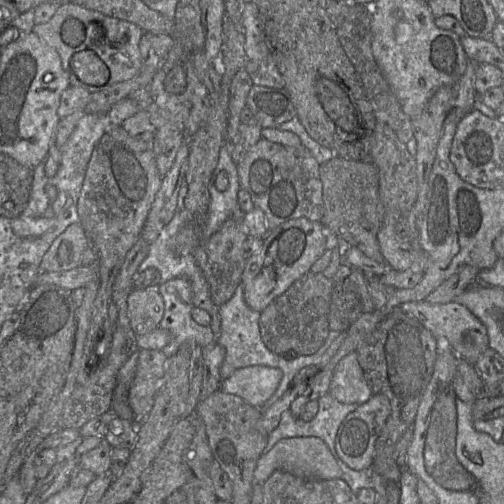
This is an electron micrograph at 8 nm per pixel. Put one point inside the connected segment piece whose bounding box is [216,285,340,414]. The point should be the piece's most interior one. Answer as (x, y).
(240, 336)

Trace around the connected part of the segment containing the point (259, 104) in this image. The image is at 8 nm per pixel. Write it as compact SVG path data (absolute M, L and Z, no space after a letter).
M253 85L246 99L255 123L262 128L277 128L297 117L296 109L285 88L276 89Z

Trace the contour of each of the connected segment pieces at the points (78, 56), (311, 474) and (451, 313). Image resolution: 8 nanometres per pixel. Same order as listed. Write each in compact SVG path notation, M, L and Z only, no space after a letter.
M92 50L75 53L70 61L71 72L90 86L104 86L110 78L106 63Z
M293 437L282 439L277 442L270 451L264 452L264 454L262 454L258 459L256 468L254 470L255 482L262 485L263 482L265 482L276 470L284 470L295 476L305 479L342 479L342 471L338 463L336 462L325 442L317 437Z
M426 300L413 301L401 305L400 308L415 317L440 344L448 345L457 360L465 360L475 365L489 347L485 325L468 308L456 300L444 304L433 304Z

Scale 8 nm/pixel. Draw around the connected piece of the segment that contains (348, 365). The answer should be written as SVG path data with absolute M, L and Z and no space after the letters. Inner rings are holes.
M357 351L339 361L328 393L345 404L363 404L371 398L373 393L359 364Z

